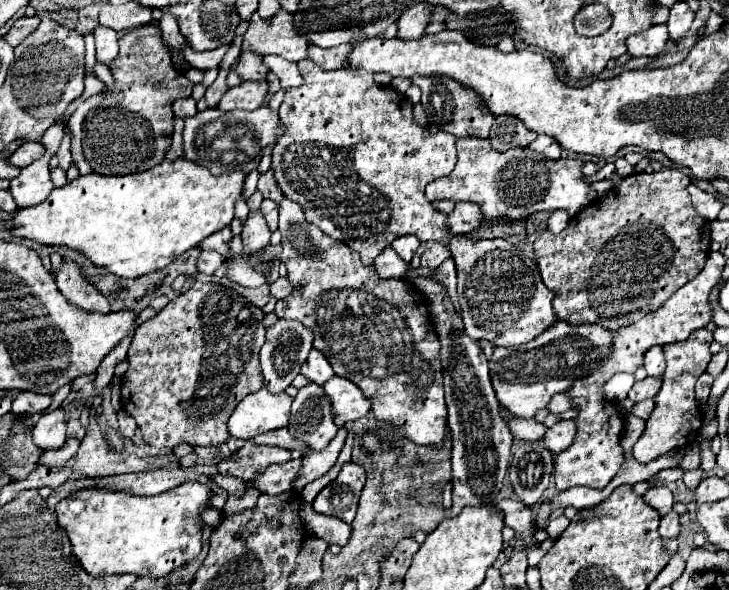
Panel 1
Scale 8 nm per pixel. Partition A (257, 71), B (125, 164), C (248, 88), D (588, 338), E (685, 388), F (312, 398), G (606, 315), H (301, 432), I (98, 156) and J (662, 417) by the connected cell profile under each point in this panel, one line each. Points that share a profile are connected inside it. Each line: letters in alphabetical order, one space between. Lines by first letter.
A
B I
C
D
E J
F H
G

